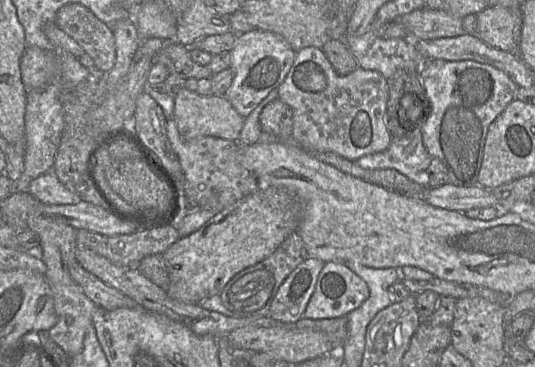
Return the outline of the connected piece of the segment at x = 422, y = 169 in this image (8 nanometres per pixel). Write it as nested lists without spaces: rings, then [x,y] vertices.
[[[414,128],[402,137],[393,137],[386,150],[365,155],[354,163],[365,169],[394,169],[410,180],[430,187],[427,169],[432,158],[424,145],[422,128]]]

